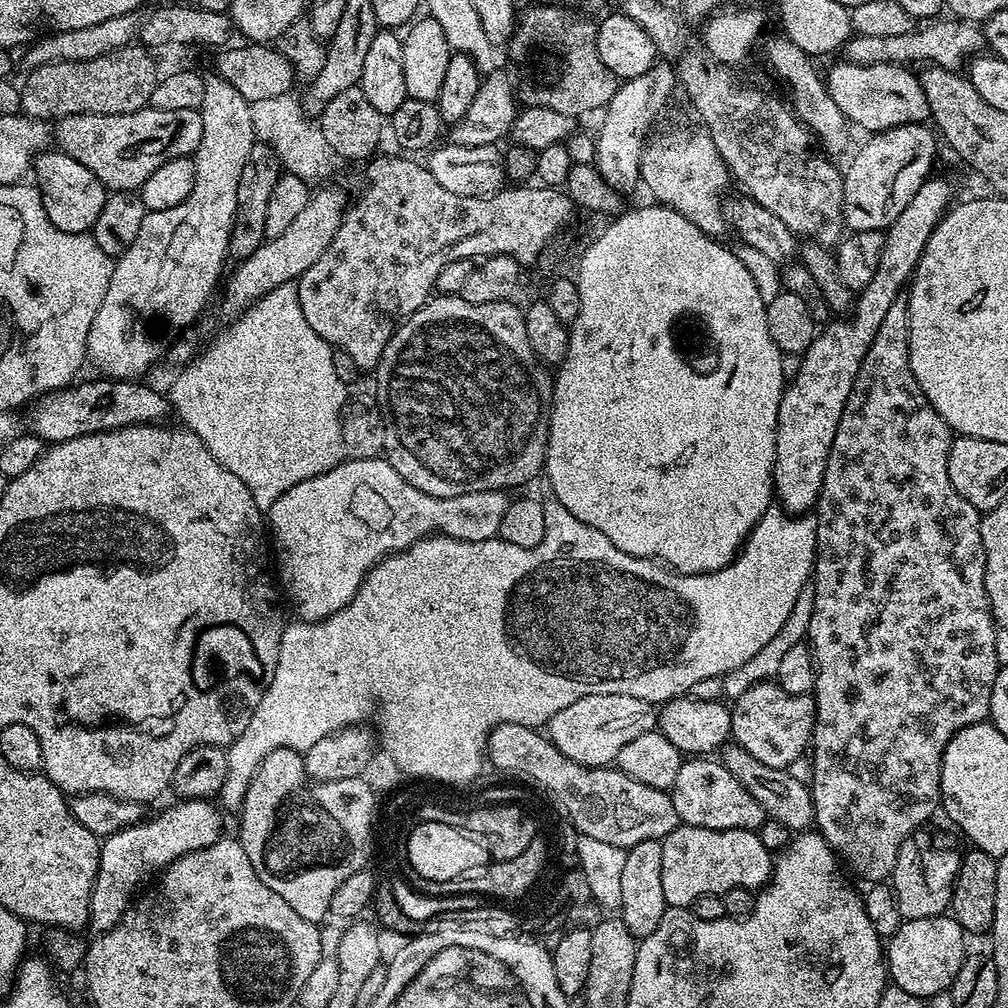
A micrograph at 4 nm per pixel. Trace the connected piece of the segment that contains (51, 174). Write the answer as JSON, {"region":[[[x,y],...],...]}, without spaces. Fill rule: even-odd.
{"region":[[[59,150],[48,151],[37,152],[34,161],[34,186],[40,192],[46,218],[50,218],[50,222],[54,222],[54,226],[63,232],[91,233],[107,202],[109,189],[97,176],[90,174],[82,162],[70,158],[70,154]]]}

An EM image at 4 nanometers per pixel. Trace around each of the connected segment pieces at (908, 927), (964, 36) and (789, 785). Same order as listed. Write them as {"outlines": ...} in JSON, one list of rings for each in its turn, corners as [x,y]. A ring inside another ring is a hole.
{"outlines":[[[[951,914],[904,920],[886,944],[886,972],[891,983],[921,998],[949,991],[966,955],[964,939],[964,927]]],[[[936,18],[925,23],[924,28],[906,34],[897,34],[894,38],[866,38],[853,35],[844,45],[842,52],[847,59],[856,64],[902,64],[920,66],[936,64],[940,68],[960,70],[965,67],[985,47],[981,29],[975,23],[959,18]]],[[[735,742],[723,749],[722,763],[726,770],[730,770],[730,774],[734,774],[734,778],[738,778],[738,782],[742,782],[742,786],[746,786],[746,790],[750,790],[750,794],[754,794],[754,798],[758,798],[767,819],[782,822],[782,826],[792,834],[813,827],[816,811],[812,805],[809,785],[798,782],[798,778],[794,778],[789,769],[762,766],[762,762],[754,758],[754,754],[746,754],[746,750]]]]}

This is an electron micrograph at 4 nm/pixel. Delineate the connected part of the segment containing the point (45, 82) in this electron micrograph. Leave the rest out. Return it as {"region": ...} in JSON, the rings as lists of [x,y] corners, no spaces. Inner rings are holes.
{"region":[[[144,46],[119,48],[90,62],[50,62],[27,73],[20,89],[20,112],[36,122],[55,122],[70,114],[130,114],[149,107],[158,79],[153,53]]]}

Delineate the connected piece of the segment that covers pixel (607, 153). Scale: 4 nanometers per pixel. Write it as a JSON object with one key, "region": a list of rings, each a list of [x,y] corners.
{"region":[[[668,58],[657,62],[637,78],[623,81],[605,109],[600,134],[596,136],[595,167],[610,187],[621,194],[629,194],[640,181],[640,158],[647,139],[647,132],[656,116],[667,104],[678,86],[678,70]]]}

